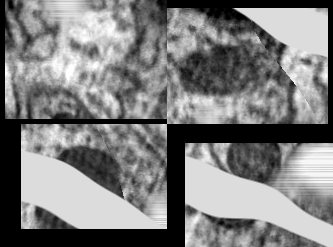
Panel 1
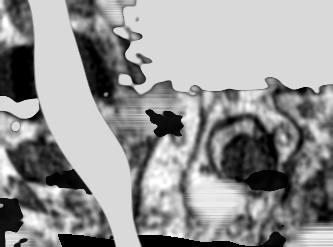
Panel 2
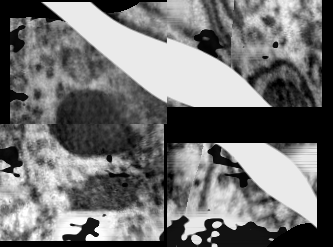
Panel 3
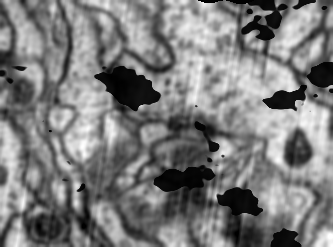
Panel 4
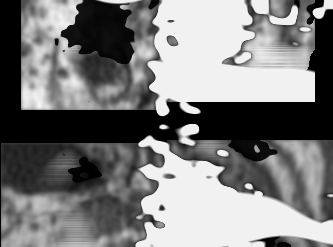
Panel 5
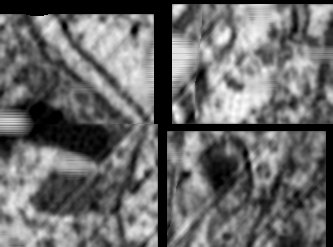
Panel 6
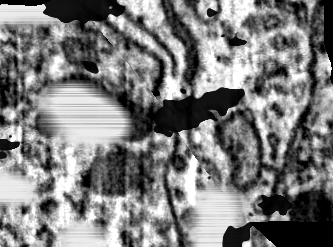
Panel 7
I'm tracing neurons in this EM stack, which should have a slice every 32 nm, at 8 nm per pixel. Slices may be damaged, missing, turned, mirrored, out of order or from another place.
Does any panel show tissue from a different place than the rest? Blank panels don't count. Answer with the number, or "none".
4

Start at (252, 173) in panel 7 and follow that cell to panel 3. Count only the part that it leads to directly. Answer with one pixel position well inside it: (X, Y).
(281, 96)

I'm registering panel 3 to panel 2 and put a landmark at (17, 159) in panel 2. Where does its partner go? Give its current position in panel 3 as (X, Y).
(84, 194)

